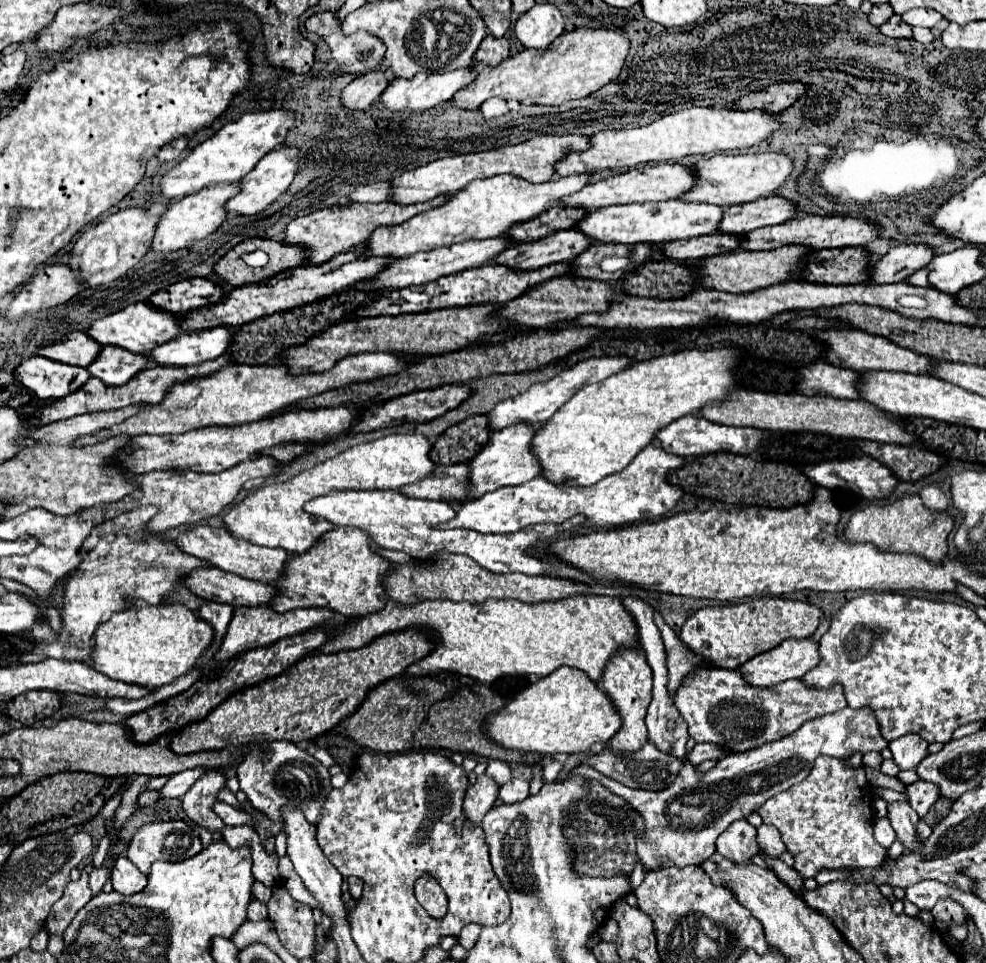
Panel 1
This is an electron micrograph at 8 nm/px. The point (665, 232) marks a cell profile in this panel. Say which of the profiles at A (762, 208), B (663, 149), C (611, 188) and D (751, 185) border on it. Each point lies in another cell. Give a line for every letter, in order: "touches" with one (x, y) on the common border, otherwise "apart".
A: touches (721, 219)
B: apart
C: touches (634, 202)
D: touches (703, 202)

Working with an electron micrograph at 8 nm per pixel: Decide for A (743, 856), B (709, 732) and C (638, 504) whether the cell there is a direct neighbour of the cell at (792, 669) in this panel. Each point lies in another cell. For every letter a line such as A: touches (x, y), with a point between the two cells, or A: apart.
A: apart
B: touches (764, 687)
C: apart

